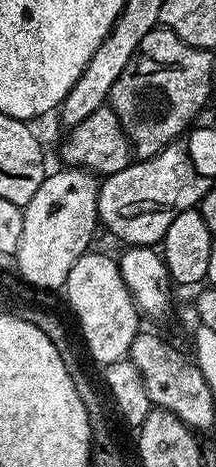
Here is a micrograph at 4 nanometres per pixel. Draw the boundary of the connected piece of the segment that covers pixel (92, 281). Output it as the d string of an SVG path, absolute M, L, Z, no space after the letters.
M97 249L86 251L67 277L63 294L69 298L69 307L81 326L81 335L85 338L85 347L98 365L114 363L128 356L131 341L135 341L137 332L142 330L142 312L138 311L133 294L121 276L121 264L109 255L100 255Z

